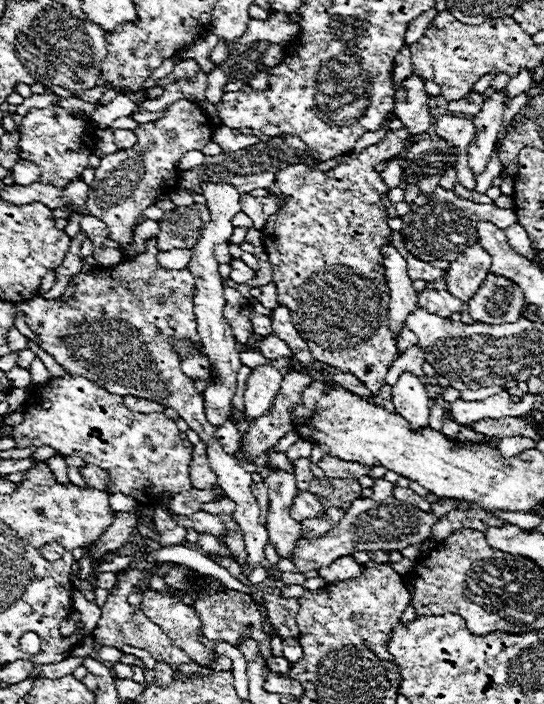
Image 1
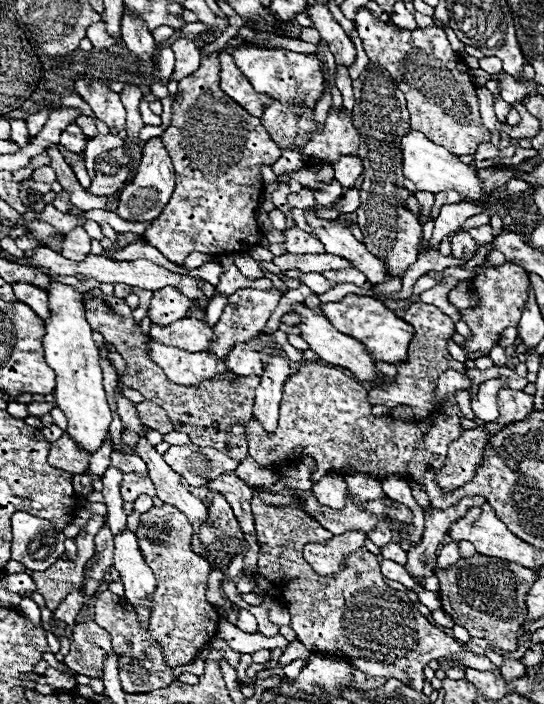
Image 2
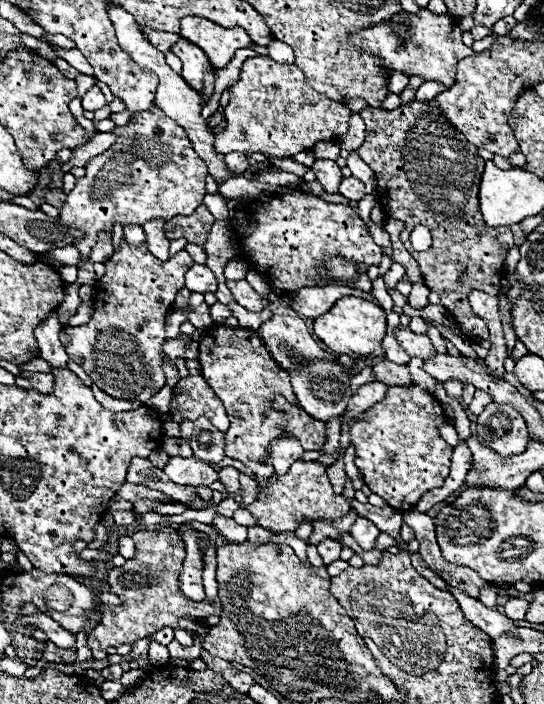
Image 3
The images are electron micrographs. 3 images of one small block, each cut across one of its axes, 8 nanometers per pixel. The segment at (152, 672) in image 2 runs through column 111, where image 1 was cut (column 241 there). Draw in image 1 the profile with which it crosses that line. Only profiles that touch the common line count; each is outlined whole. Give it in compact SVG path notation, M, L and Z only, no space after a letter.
M226 590L226 592L220 592L220 594L198 598L194 606L198 608L198 614L200 614L200 620L202 620L202 634L208 640L226 640L226 642L236 646L240 636L250 636L250 638L260 642L262 652L264 652L266 658L272 656L272 652L270 652L270 636L262 628L264 616L262 616L258 604L252 600L250 594L236 592L236 590Z

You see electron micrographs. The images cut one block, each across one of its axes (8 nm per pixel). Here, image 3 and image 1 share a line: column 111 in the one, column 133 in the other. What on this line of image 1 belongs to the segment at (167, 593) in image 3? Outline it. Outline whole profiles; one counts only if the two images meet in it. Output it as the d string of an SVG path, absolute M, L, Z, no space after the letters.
M130 570L130 572L124 572L124 574L118 576L118 584L112 588L106 604L102 606L102 616L100 616L98 626L94 630L94 638L96 638L96 642L100 646L112 646L112 648L118 648L118 650L122 646L134 646L134 648L148 650L154 656L154 660L166 662L166 664L170 664L176 670L182 664L188 664L190 662L188 654L178 648L159 626L144 616L143 612L136 610L134 606L130 606L126 602L126 596L130 592L134 592L134 588L138 588L144 582L144 578L146 576L144 576L142 570Z

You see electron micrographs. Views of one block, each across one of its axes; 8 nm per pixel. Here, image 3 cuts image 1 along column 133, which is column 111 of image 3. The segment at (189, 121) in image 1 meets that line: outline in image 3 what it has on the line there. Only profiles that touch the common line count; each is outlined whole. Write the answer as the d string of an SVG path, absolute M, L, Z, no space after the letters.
M154 106L134 116L130 124L114 128L118 142L108 148L108 152L88 160L84 166L86 176L78 178L60 210L60 222L64 226L84 232L84 238L72 242L80 250L78 266L90 262L90 252L98 242L98 234L112 232L116 222L122 226L144 226L156 218L170 220L176 214L190 216L206 194L206 164L196 156L184 130Z

